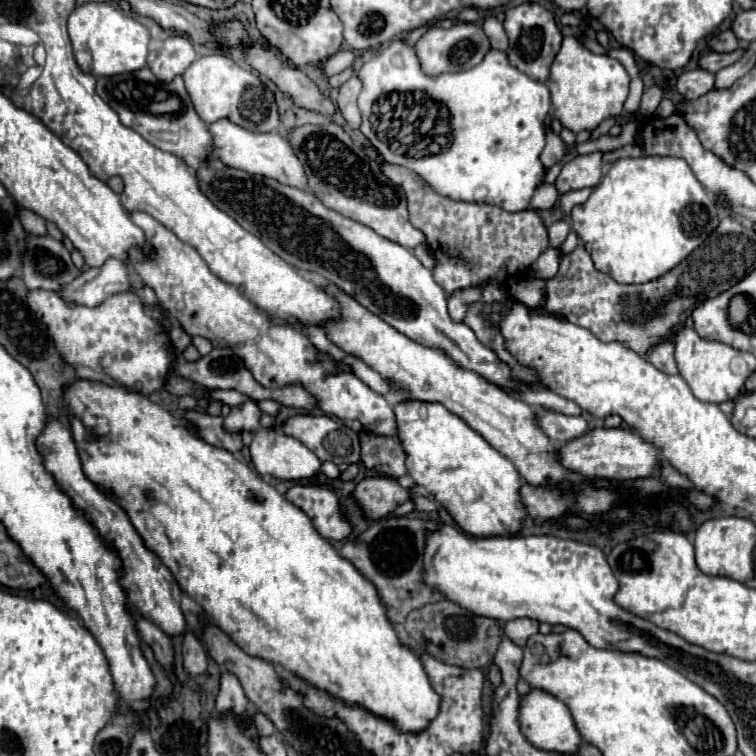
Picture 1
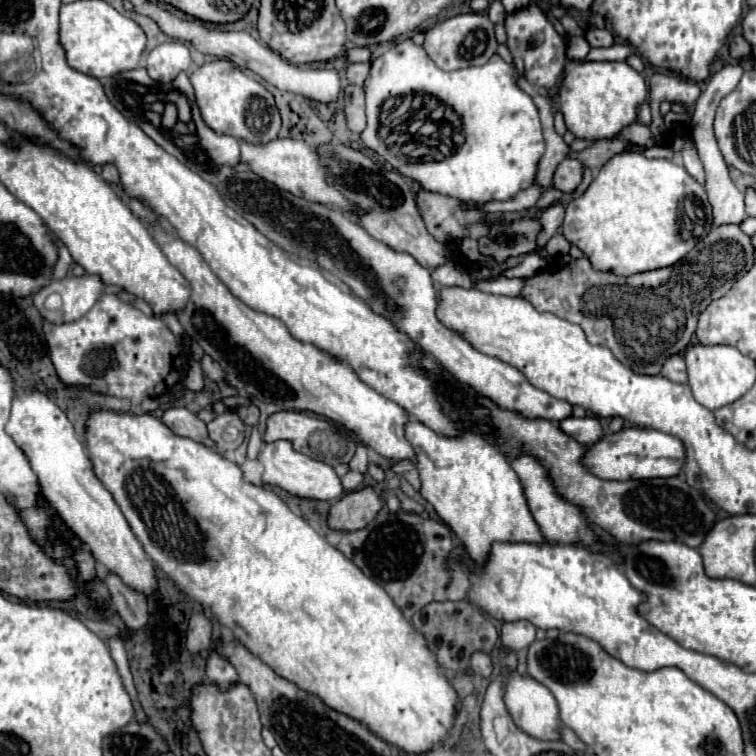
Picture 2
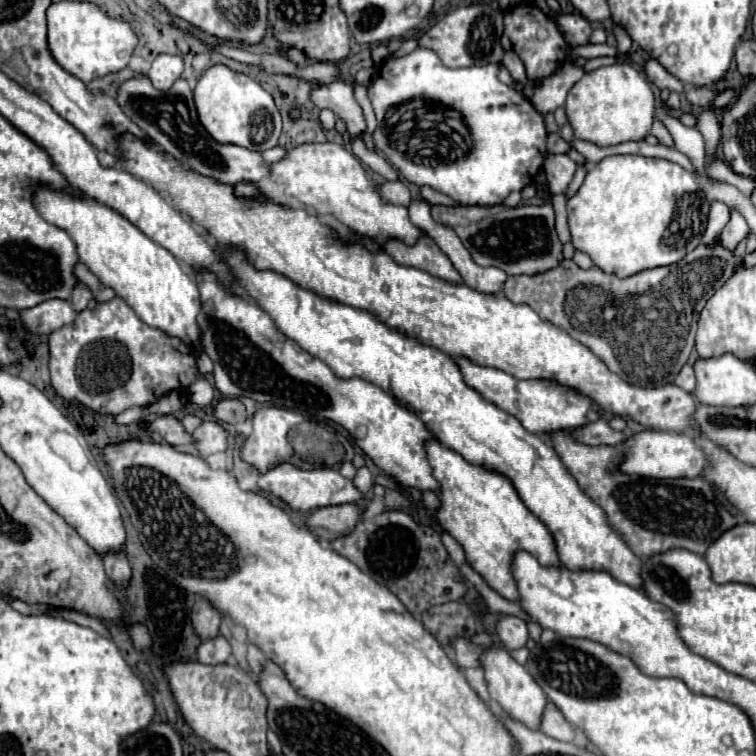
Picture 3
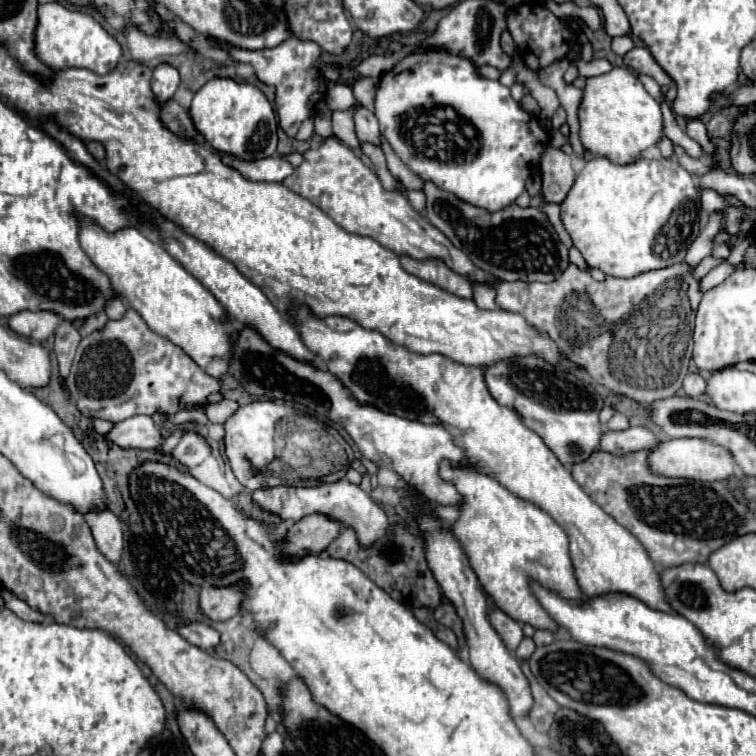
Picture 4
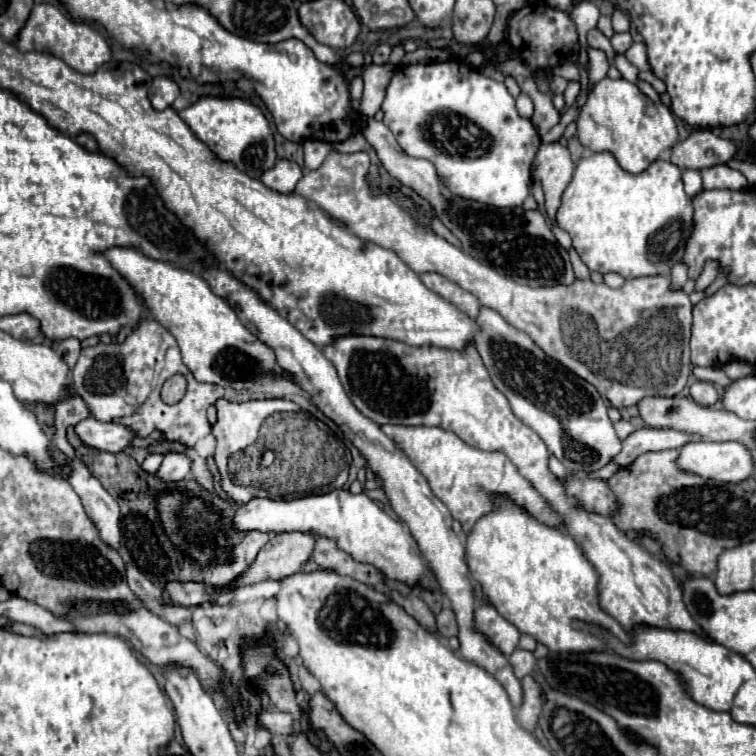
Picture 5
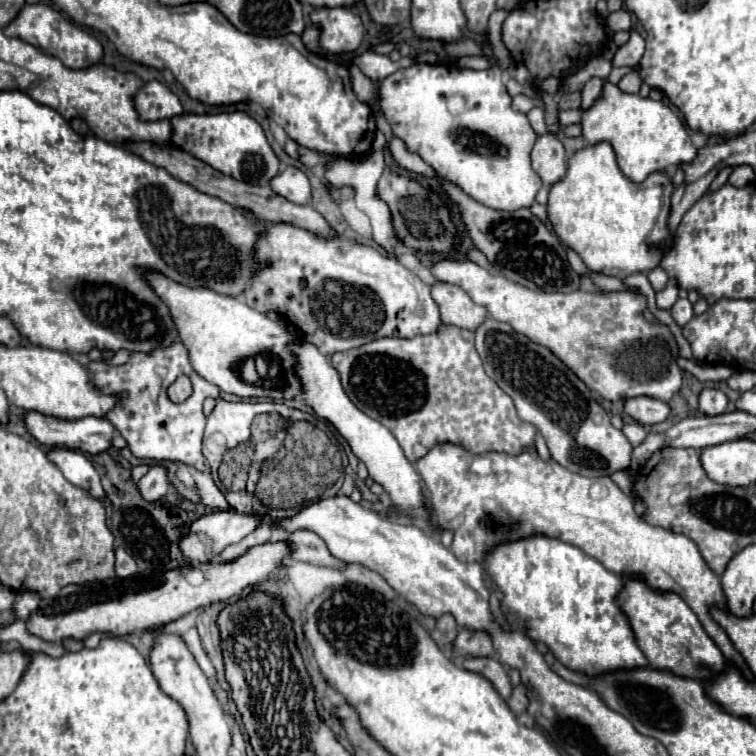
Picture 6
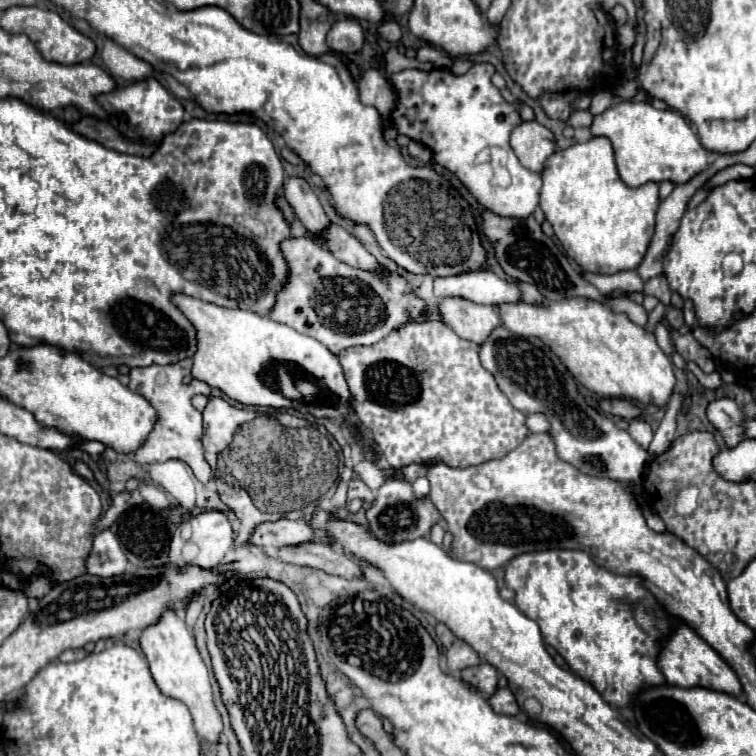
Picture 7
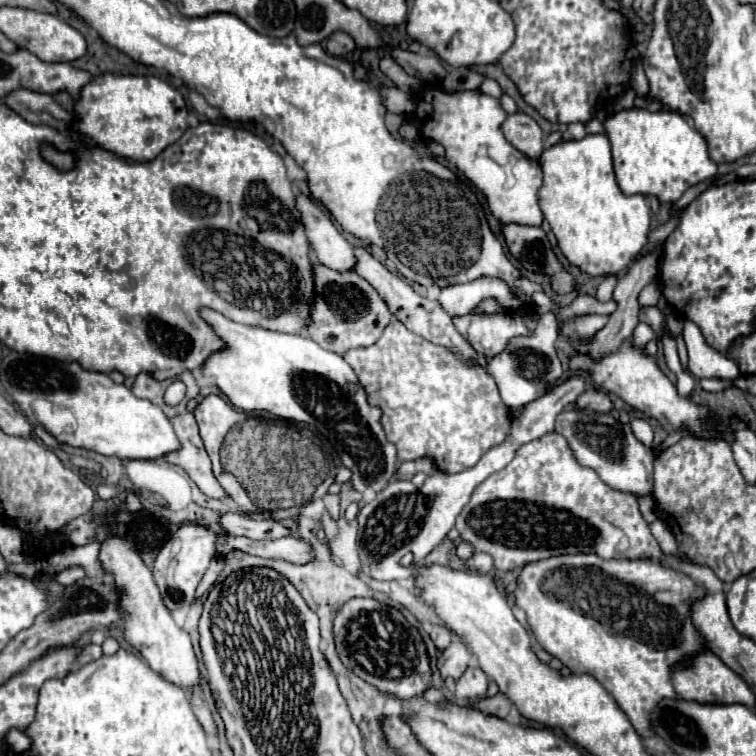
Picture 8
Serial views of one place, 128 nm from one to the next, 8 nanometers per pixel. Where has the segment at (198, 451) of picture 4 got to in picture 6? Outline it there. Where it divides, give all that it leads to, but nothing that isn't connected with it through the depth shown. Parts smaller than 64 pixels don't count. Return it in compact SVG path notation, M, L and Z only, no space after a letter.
M160 464L152 466L150 472L138 482L138 488L140 488L140 494L148 500L148 502L156 502L160 500L166 492L172 490L170 486L170 480L168 480L168 470Z

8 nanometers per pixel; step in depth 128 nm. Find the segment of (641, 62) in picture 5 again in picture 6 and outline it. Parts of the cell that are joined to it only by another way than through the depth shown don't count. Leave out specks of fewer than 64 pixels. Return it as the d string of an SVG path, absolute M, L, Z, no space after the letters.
M632 30L630 40L618 48L612 66L636 66L644 54L644 38Z

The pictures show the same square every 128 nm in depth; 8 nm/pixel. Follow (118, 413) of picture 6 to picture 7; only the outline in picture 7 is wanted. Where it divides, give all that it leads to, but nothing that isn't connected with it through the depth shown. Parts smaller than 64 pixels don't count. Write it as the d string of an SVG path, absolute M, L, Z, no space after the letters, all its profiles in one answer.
M180 360L180 364L166 364L166 366L152 364L146 368L130 368L128 388L144 396L156 408L158 414L154 430L148 434L148 440L144 440L144 444L134 452L134 460L140 464L166 462L172 458L182 460L192 468L194 476L206 484L212 478L212 470L204 460L202 452L202 412L198 412L192 406L190 398L200 392L210 392L210 386L196 378L190 384L184 384L184 378L190 374L190 366L192 360Z

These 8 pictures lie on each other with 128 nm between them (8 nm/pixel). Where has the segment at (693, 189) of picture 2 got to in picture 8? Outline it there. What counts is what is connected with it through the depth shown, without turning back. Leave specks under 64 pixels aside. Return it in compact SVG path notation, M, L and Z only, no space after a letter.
M606 134L560 142L540 156L544 182L538 202L570 264L590 276L618 274L642 252L650 232L650 206L642 194L626 196L614 178L610 142Z

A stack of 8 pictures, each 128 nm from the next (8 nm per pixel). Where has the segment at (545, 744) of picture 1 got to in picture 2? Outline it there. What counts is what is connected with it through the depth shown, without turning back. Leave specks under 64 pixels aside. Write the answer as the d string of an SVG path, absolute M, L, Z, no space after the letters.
M514 672L506 680L506 696L504 696L504 700L506 700L506 708L508 708L514 724L522 732L526 732L528 736L538 738L538 740L560 740L562 722L560 722L560 716L558 716L556 698L540 682L532 680L530 676L520 676L518 672Z

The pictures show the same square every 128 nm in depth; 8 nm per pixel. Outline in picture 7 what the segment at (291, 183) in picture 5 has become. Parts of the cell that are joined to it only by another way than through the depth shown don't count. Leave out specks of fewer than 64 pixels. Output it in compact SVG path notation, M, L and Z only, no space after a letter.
M288 176L284 180L282 192L306 230L310 230L312 234L318 234L322 228L328 226L328 218L318 202L314 190L310 188L310 184L304 178Z

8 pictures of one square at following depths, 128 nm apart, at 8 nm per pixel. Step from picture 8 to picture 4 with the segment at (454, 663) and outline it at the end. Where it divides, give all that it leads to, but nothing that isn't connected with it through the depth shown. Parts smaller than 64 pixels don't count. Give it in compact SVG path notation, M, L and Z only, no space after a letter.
M498 608L490 614L490 622L492 622L494 630L500 634L500 638L504 640L506 648L508 648L510 652L516 652L520 640L524 638L520 624L518 624L514 618L510 618L506 612L498 610Z

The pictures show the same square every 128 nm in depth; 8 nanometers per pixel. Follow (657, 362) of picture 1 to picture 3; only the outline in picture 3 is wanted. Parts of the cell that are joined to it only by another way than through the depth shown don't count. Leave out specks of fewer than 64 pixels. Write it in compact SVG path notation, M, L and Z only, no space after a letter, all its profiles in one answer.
M684 364L684 368L676 374L674 384L680 386L682 390L686 390L686 392L692 392L696 388L696 376L694 376L694 370L692 370L690 364Z

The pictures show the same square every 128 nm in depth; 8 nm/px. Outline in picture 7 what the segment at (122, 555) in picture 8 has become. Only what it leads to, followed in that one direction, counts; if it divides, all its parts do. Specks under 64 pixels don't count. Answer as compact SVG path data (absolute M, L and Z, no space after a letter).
M168 610L162 614L158 624L148 626L142 632L140 646L148 658L152 678L154 678L156 686L160 688L160 692L164 692L166 696L176 698L188 706L188 710L194 718L196 734L200 740L208 742L210 746L218 744L220 734L222 734L222 716L214 706L214 694L212 694L208 670L206 670L200 654L198 654L194 636L186 628L186 624L172 610Z

